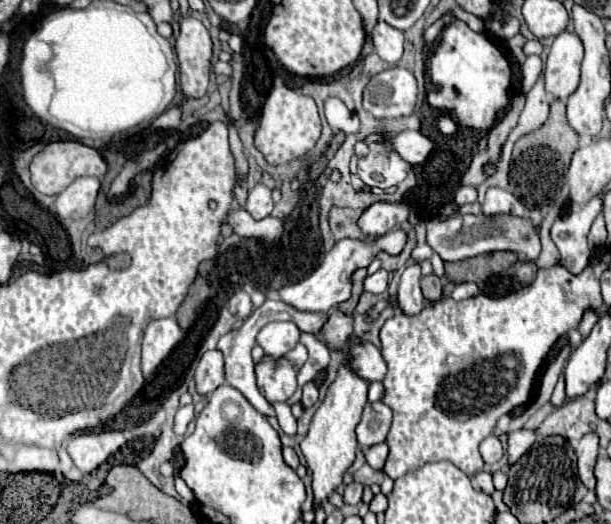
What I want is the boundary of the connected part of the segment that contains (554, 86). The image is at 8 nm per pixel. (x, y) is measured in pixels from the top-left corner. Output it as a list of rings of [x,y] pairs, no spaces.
[[[561,32],[549,52],[545,66],[545,90],[559,100],[569,98],[579,86],[583,46],[573,32]]]

